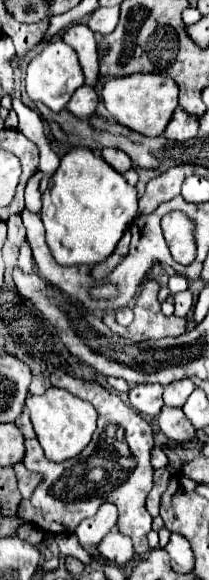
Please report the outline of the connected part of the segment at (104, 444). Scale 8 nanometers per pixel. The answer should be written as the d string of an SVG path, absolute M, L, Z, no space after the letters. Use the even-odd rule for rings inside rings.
M55 370L51 374L51 384L91 402L99 414L97 430L83 454L59 464L45 458L37 440L25 440L27 452L23 464L27 470L41 474L43 480L35 488L33 496L21 502L17 514L43 532L59 534L73 532L79 522L93 516L103 502L111 502L119 508L119 530L131 536L135 554L143 556L149 550L147 534L151 532L153 522L151 514L145 510L145 498L153 486L151 450L155 446L149 422L143 420L131 406L127 406L115 392L103 388L97 382L87 382Z

